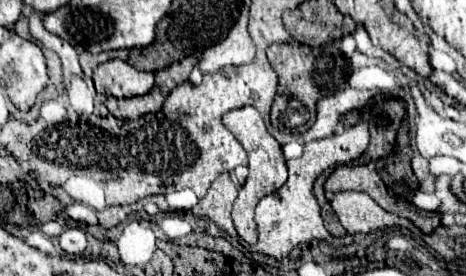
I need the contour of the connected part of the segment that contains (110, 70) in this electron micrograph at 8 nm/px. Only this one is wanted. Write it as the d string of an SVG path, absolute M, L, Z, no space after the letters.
M108 60L93 71L92 80L96 92L114 98L132 98L146 94L154 84L152 72L142 72L126 64L124 60Z

